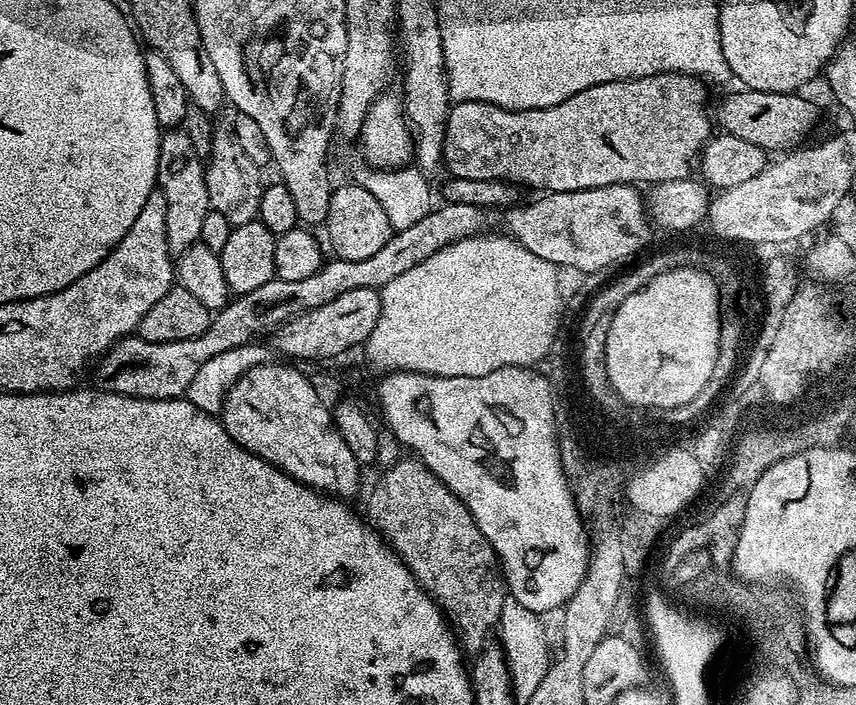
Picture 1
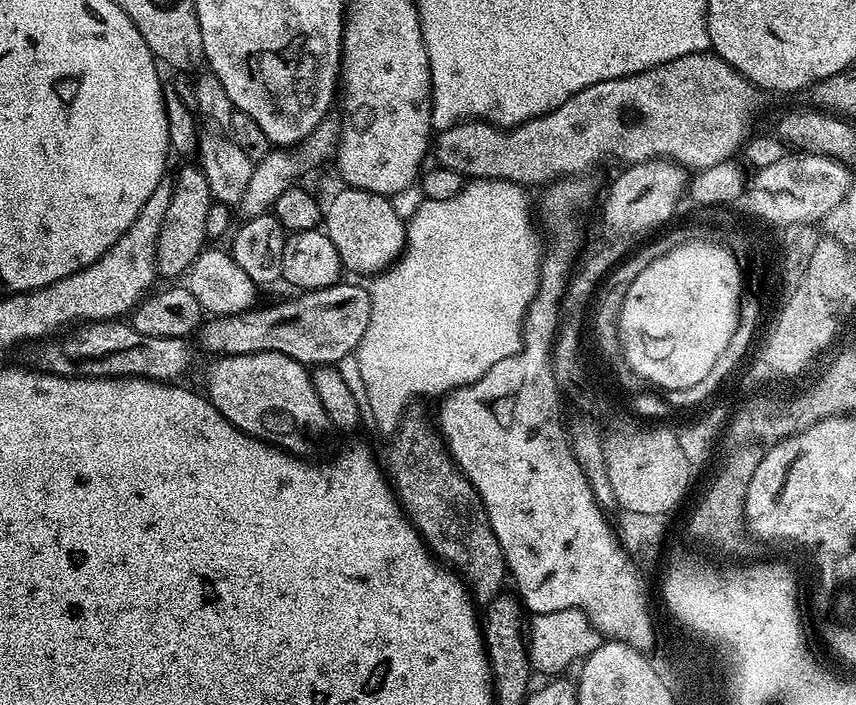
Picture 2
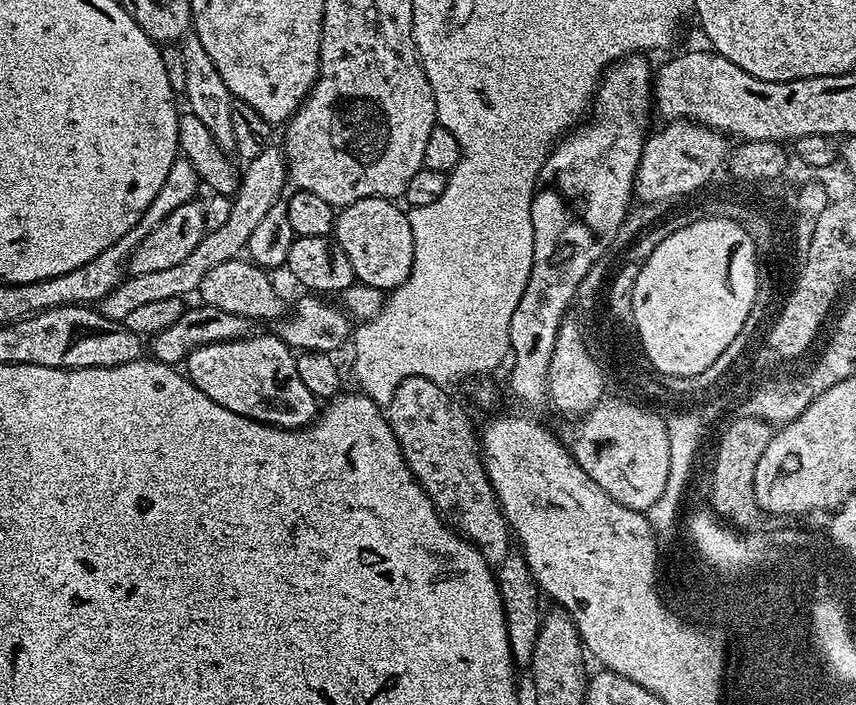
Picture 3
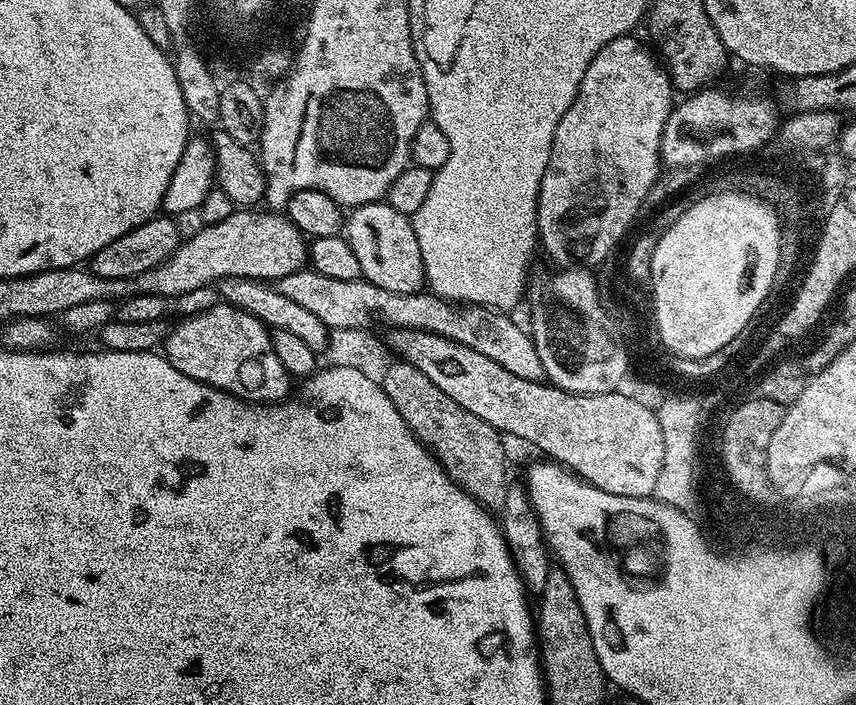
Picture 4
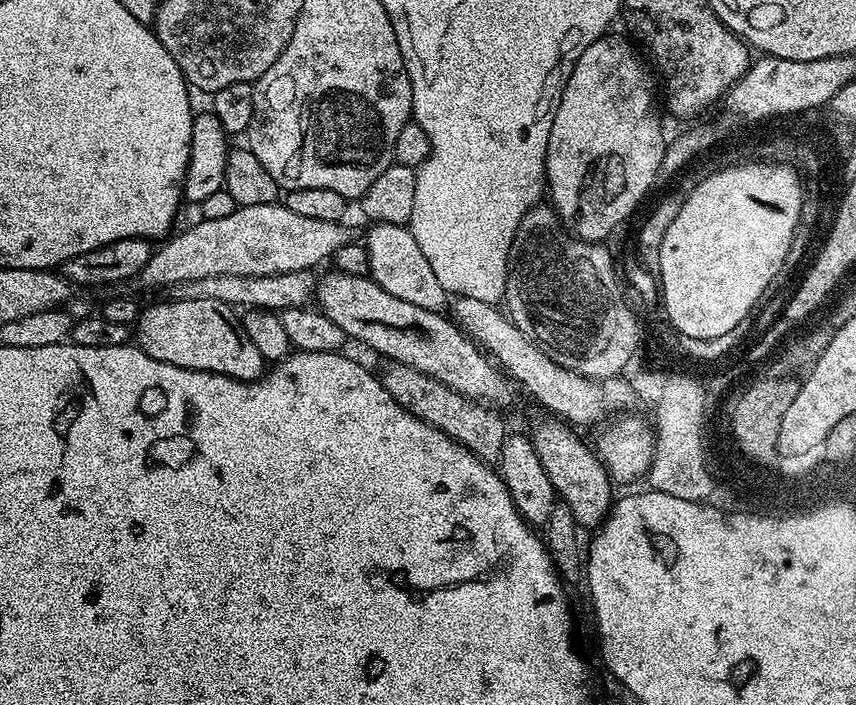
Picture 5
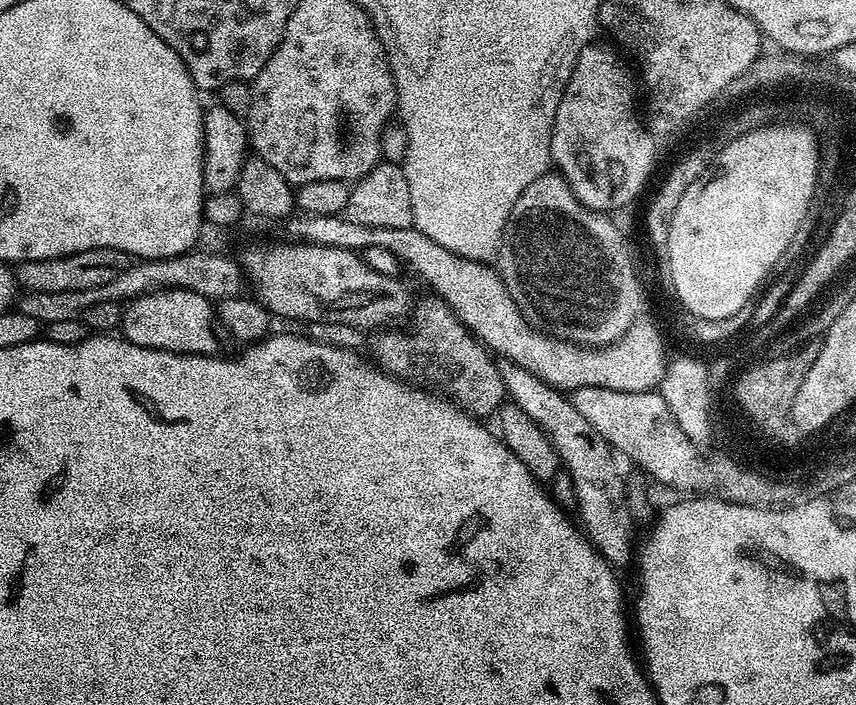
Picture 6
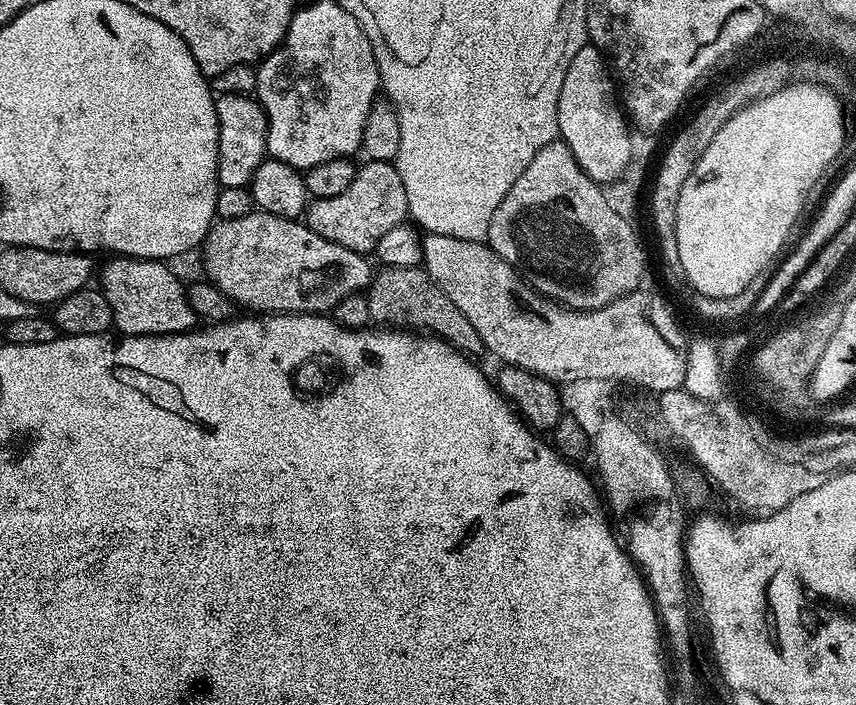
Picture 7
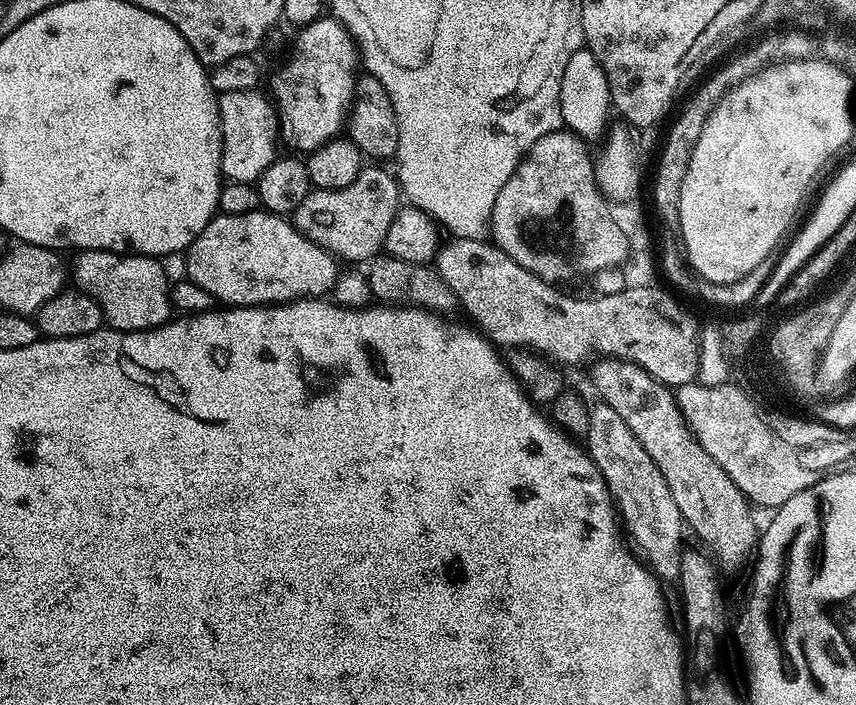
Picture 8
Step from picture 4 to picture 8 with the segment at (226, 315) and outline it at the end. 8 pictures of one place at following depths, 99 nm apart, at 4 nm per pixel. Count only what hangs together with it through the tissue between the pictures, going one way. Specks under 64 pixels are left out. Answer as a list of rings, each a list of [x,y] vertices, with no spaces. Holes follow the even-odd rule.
[[[81,251],[80,256],[70,264],[70,276],[76,279],[75,287],[81,292],[87,292],[99,300],[100,309],[106,318],[109,328],[118,332],[145,332],[147,328],[159,328],[168,323],[174,309],[168,300],[170,277],[164,273],[164,268],[155,256],[137,256],[135,254],[121,254],[119,252],[89,252]]]

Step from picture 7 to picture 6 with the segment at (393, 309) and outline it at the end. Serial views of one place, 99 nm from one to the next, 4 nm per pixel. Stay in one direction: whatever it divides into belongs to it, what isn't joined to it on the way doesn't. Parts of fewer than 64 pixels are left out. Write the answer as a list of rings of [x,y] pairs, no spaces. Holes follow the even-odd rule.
[[[434,294],[427,295],[417,304],[415,301],[411,309],[412,329],[409,332],[376,330],[371,333],[366,344],[367,351],[372,351],[371,359],[398,380],[434,386],[437,393],[443,394],[473,417],[491,417],[500,411],[500,405],[506,400],[504,383],[493,355],[469,332],[447,304]]]

